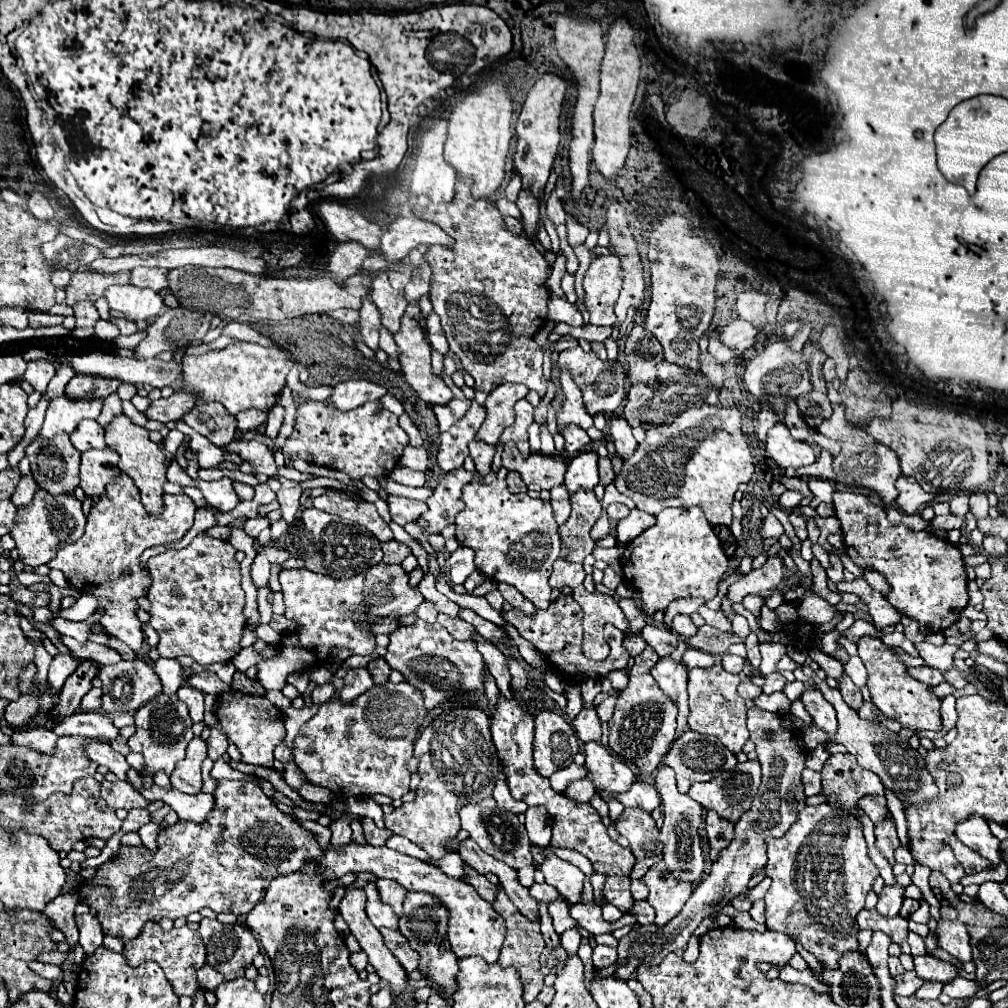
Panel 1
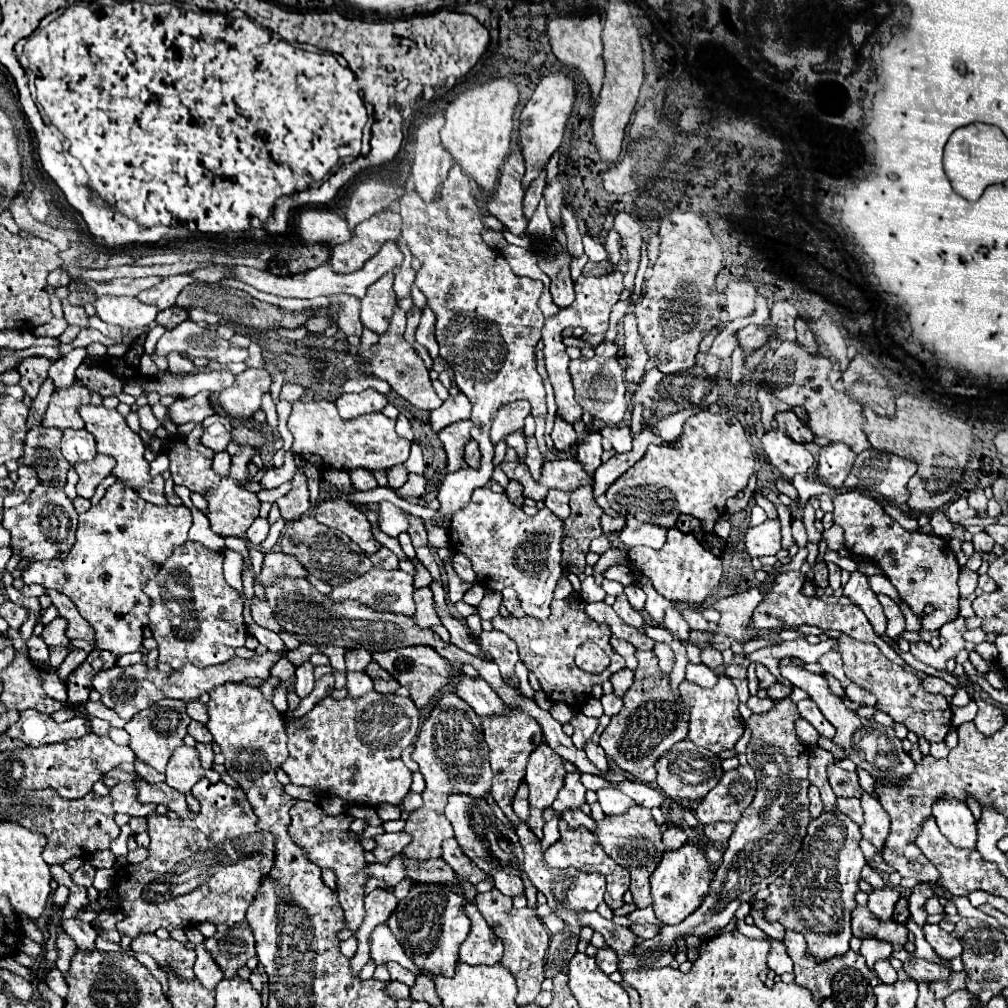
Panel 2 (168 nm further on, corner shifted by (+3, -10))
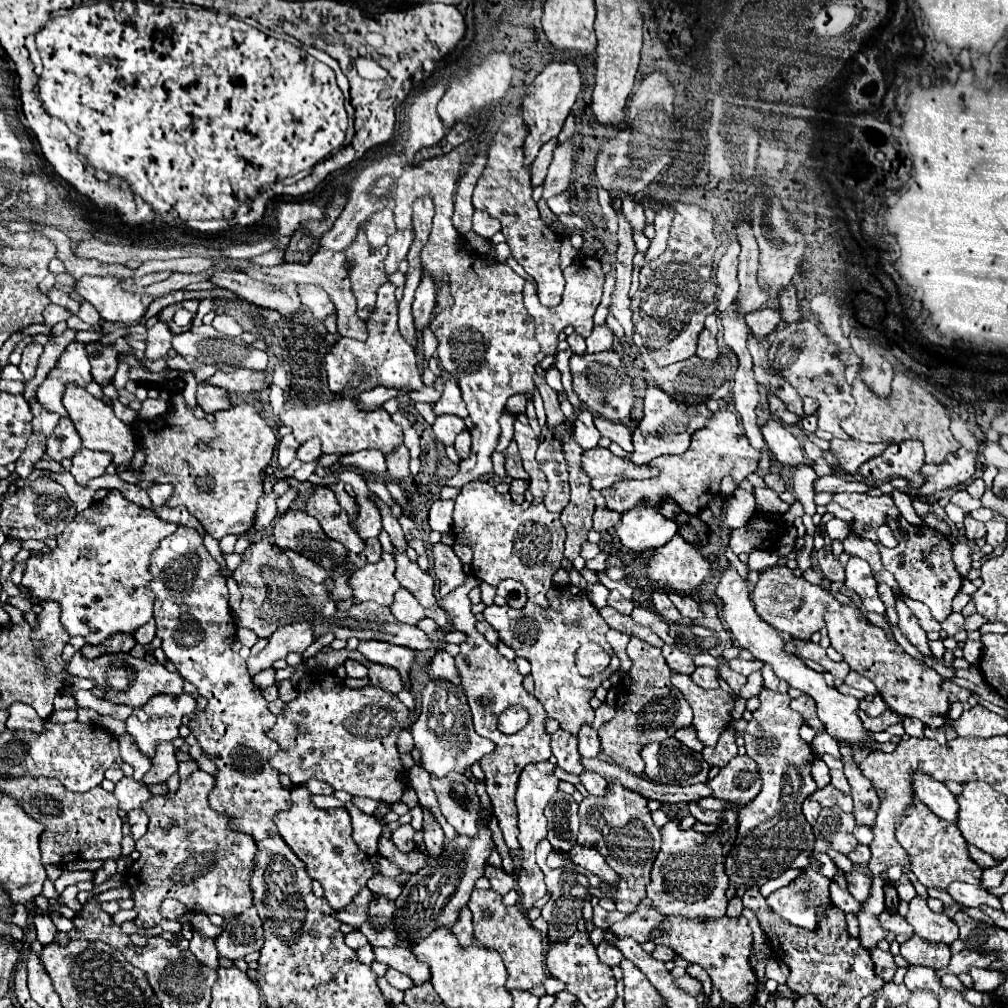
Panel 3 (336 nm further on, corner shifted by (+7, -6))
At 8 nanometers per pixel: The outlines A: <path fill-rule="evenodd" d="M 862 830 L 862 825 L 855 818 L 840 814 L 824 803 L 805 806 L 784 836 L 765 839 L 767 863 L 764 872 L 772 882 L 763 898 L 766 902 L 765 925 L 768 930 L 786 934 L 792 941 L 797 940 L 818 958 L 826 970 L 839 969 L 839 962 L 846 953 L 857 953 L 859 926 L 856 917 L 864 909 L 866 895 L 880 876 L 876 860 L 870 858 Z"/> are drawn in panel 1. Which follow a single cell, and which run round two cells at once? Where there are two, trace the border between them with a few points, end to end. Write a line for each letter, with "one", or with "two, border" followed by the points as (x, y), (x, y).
A: one

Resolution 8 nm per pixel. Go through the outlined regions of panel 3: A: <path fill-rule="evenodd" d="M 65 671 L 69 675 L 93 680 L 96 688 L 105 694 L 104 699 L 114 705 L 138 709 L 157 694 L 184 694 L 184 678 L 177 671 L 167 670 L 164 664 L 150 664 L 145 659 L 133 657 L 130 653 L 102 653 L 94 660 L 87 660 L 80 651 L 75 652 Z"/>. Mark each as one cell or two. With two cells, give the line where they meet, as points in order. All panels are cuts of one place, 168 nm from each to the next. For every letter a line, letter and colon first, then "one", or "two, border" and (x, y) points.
A: one

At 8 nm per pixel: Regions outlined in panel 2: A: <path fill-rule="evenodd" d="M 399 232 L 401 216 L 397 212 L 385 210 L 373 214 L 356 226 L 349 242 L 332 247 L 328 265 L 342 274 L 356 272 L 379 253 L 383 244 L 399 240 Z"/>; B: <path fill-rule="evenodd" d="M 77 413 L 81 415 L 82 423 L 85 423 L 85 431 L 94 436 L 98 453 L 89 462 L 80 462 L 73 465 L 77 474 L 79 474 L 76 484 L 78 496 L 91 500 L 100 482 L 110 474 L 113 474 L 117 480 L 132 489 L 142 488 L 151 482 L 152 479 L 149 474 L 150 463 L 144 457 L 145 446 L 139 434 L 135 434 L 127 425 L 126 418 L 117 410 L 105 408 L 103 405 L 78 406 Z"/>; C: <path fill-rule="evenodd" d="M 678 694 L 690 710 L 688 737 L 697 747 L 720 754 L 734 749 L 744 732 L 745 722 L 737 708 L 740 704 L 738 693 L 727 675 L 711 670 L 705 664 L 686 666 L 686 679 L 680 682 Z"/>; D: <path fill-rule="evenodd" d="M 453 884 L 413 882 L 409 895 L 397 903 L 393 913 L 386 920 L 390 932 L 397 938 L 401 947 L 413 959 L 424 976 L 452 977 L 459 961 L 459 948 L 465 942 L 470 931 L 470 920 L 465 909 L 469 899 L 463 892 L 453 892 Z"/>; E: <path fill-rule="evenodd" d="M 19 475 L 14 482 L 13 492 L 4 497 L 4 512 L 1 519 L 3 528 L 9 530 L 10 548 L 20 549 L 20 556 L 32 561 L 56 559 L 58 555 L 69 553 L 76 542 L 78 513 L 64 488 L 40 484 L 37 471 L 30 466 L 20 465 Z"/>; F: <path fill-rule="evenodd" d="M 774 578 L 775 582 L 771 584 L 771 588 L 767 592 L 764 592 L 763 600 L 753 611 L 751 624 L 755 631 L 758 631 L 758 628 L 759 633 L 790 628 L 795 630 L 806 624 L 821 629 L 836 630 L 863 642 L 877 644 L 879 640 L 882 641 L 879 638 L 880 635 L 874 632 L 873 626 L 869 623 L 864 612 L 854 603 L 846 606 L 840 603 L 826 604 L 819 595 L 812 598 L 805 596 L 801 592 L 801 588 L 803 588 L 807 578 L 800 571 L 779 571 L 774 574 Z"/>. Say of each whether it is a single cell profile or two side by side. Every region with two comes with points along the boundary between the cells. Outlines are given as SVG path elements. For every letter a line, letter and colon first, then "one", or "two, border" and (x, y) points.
A: one
B: two, border (98, 454), (105, 453), (110, 455), (115, 461), (111, 470), (112, 473)
C: two, border (719, 673), (712, 687), (703, 687), (686, 679)
D: one
E: two, border (39, 484), (21, 503), (5, 508)
F: one

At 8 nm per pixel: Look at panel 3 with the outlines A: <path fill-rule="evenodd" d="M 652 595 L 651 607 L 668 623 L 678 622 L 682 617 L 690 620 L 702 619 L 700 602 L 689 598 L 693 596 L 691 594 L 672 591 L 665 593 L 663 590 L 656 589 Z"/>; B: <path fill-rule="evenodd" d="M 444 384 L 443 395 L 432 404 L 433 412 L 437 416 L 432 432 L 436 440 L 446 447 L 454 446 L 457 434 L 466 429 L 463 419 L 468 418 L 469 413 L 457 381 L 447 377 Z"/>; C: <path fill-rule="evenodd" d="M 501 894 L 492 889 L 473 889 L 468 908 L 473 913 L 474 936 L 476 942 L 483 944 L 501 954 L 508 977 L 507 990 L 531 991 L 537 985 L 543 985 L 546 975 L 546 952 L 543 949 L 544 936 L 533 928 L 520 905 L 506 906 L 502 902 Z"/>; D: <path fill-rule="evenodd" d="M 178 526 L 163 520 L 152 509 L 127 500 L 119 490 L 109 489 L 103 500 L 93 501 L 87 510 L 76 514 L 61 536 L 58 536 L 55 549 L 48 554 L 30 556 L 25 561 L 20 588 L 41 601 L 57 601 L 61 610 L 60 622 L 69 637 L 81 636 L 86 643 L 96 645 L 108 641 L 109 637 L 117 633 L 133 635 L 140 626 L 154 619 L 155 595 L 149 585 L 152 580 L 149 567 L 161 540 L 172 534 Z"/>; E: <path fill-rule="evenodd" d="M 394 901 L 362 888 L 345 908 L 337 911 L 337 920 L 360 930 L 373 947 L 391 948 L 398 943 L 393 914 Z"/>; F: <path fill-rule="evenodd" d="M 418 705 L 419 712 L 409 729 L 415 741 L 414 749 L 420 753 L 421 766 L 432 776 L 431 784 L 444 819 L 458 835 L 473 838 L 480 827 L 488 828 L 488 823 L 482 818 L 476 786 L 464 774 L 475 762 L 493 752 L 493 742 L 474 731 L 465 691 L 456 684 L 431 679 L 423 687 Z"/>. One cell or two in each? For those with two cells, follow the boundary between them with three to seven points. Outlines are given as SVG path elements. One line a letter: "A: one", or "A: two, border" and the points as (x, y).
A: two, border (668, 593), (668, 599), (681, 617)
B: two, border (437, 416), (451, 413), (458, 415), (462, 419)
C: one
D: one
E: two, border (376, 895), (370, 902), (366, 920), (358, 929)
F: two, border (463, 774), (453, 770), (439, 778), (432, 777)

